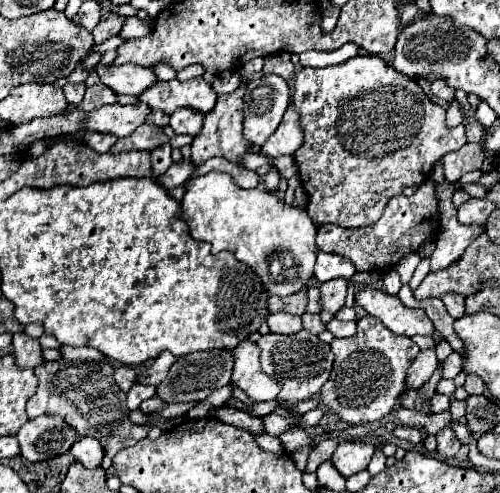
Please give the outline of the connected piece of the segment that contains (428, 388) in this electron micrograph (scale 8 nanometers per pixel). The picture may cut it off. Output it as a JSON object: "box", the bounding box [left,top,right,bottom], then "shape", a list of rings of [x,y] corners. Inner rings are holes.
{"box":[416,367,441,400],"shape":[[[438,367],[433,373],[432,377],[416,391],[422,398],[430,400],[430,398],[432,398],[432,396],[436,393],[436,386],[440,379],[441,367]]]}

